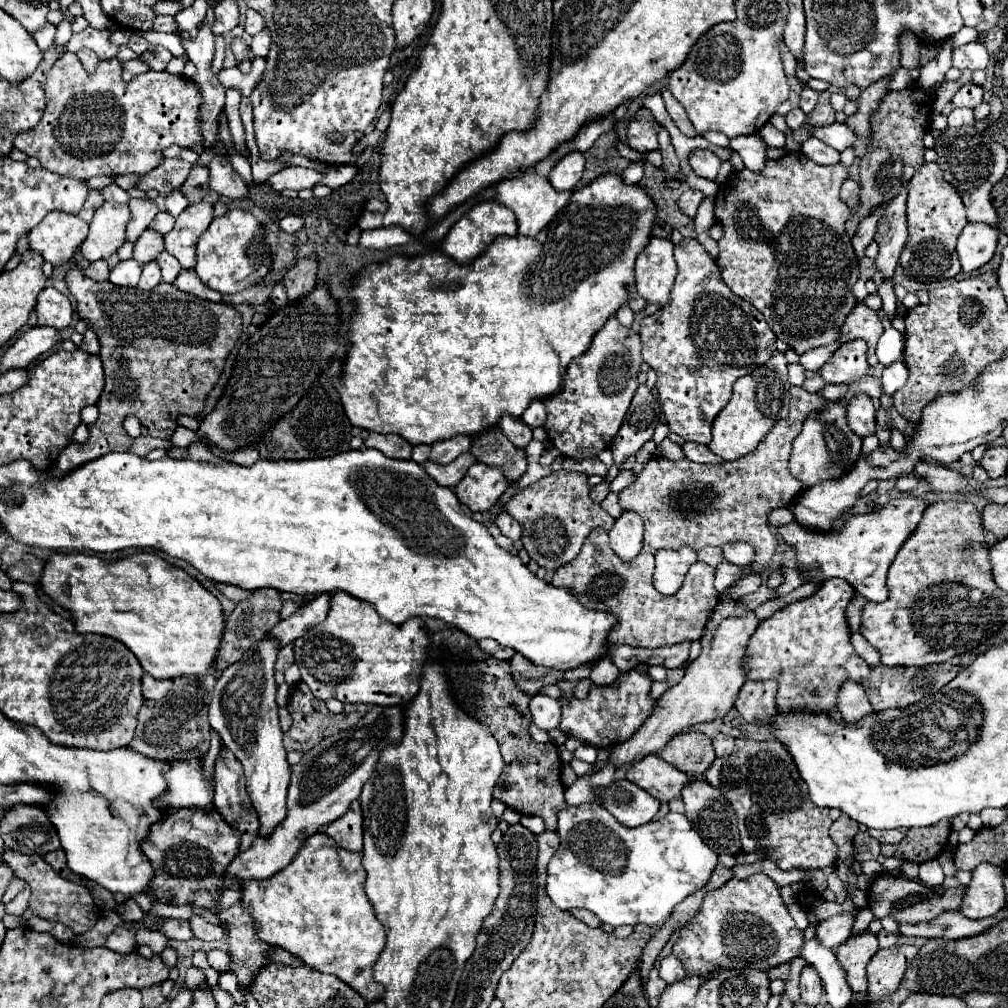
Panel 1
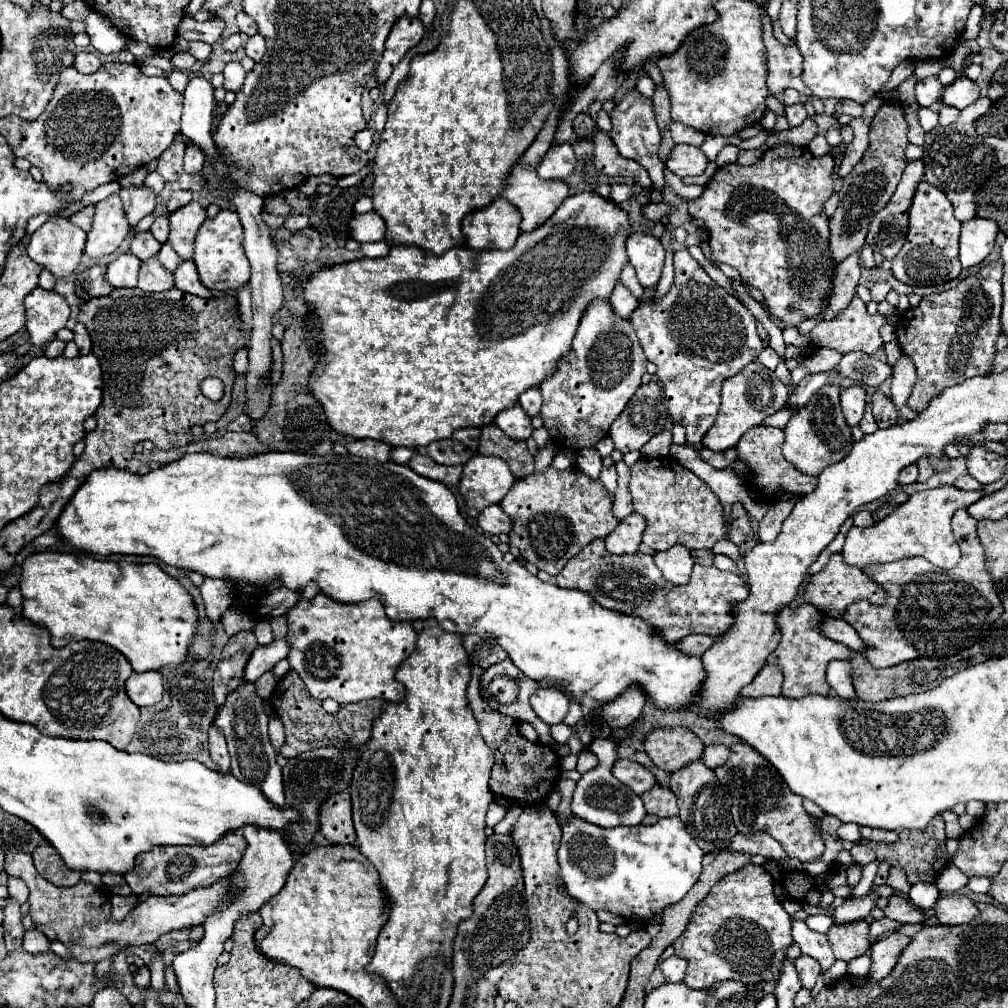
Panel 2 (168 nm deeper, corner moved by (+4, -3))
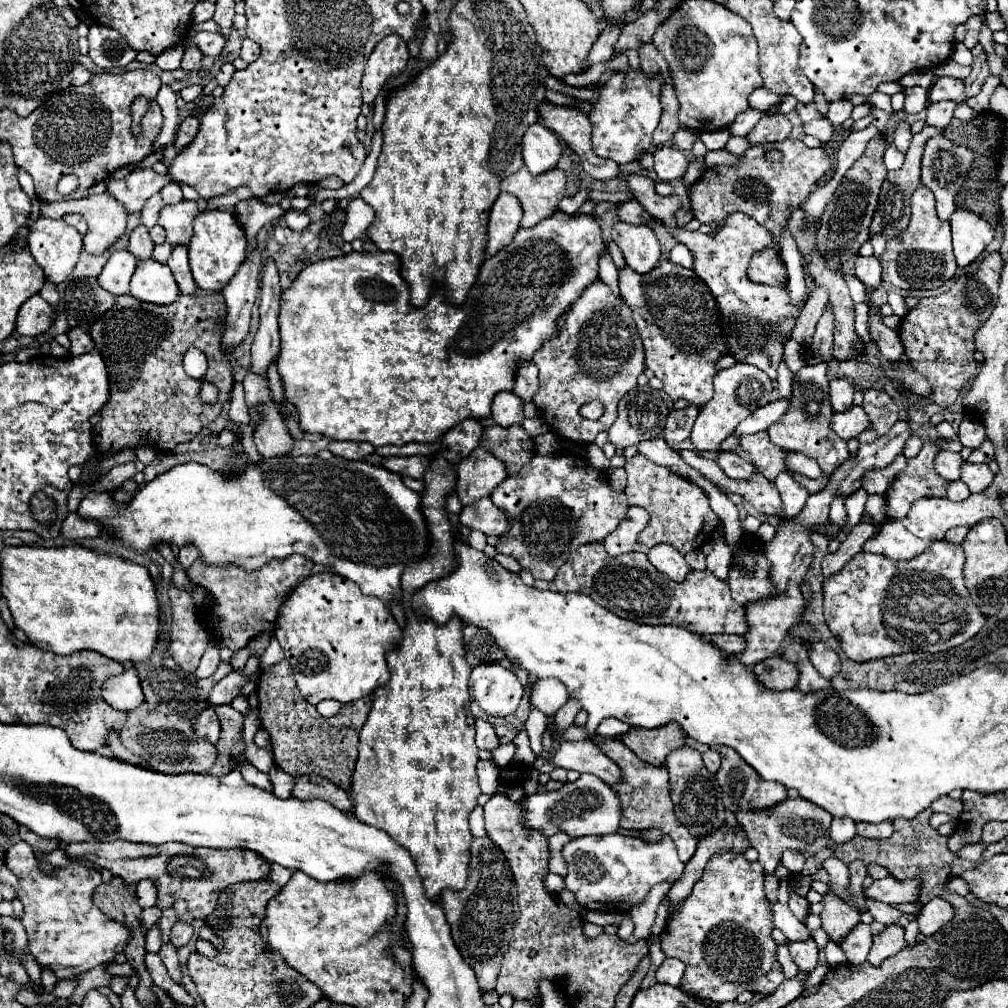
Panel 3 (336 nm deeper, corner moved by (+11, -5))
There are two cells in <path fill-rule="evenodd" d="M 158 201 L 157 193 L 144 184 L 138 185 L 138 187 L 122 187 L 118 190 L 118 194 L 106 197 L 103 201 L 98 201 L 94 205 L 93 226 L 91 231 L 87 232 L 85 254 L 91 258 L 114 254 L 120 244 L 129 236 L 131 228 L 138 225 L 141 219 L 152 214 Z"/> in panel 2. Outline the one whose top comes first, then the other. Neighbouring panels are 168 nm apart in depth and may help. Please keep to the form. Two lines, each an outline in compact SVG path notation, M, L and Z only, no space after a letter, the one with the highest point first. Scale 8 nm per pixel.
M144 184L138 185L138 187L122 187L118 190L117 195L120 196L131 228L138 225L144 217L152 214L159 201L157 193Z
M120 196L106 197L94 205L93 226L87 232L85 254L100 258L114 254L129 236L131 225L126 218Z

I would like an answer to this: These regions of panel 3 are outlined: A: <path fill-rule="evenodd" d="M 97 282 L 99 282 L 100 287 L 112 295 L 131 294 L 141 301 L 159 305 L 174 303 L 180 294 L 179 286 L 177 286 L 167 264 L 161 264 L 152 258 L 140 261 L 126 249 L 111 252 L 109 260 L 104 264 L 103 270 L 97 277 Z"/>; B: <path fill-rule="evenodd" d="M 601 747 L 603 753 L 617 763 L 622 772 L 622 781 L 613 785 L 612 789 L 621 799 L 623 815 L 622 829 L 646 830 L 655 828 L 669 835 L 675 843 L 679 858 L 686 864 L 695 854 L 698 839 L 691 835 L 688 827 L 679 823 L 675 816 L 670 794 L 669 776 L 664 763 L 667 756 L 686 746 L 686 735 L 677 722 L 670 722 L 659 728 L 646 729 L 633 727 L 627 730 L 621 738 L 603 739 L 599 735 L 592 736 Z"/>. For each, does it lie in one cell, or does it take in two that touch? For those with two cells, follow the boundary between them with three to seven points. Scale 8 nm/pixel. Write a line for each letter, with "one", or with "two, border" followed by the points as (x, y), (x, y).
A: two, border (138, 260), (135, 263), (136, 266), (129, 280), (130, 293)
B: two, border (619, 740), (646, 762), (656, 766), (663, 766)

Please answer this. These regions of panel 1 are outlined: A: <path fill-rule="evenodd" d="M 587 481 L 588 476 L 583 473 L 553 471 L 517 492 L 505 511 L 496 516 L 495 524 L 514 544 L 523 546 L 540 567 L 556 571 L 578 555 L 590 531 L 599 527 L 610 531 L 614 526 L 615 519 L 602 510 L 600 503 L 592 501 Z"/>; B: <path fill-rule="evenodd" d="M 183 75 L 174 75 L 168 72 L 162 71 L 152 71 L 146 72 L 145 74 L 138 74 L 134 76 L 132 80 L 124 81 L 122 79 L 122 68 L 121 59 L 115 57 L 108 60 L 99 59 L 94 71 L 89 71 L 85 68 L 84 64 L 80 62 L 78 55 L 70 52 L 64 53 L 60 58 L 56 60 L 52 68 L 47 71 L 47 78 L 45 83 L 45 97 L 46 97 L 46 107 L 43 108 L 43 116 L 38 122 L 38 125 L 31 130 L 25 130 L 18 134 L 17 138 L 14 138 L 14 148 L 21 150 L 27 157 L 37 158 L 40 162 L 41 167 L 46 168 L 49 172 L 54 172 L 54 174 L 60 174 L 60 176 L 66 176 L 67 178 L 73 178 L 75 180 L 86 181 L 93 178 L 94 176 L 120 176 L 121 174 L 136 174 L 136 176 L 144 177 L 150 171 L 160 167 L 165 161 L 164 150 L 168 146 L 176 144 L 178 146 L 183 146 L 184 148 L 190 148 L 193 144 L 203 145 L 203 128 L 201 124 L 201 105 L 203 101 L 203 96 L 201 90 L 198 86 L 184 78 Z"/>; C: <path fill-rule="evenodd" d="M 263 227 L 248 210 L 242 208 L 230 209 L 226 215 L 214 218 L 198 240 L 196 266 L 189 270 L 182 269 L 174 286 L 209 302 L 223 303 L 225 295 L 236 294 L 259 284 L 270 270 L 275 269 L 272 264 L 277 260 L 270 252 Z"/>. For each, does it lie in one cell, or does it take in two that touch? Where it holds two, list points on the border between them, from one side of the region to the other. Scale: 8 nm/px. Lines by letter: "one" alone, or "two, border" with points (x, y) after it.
A: two, border (505, 512), (521, 528), (520, 543)
B: one
C: two, border (193, 269), (197, 277), (204, 284), (215, 289), (223, 296)

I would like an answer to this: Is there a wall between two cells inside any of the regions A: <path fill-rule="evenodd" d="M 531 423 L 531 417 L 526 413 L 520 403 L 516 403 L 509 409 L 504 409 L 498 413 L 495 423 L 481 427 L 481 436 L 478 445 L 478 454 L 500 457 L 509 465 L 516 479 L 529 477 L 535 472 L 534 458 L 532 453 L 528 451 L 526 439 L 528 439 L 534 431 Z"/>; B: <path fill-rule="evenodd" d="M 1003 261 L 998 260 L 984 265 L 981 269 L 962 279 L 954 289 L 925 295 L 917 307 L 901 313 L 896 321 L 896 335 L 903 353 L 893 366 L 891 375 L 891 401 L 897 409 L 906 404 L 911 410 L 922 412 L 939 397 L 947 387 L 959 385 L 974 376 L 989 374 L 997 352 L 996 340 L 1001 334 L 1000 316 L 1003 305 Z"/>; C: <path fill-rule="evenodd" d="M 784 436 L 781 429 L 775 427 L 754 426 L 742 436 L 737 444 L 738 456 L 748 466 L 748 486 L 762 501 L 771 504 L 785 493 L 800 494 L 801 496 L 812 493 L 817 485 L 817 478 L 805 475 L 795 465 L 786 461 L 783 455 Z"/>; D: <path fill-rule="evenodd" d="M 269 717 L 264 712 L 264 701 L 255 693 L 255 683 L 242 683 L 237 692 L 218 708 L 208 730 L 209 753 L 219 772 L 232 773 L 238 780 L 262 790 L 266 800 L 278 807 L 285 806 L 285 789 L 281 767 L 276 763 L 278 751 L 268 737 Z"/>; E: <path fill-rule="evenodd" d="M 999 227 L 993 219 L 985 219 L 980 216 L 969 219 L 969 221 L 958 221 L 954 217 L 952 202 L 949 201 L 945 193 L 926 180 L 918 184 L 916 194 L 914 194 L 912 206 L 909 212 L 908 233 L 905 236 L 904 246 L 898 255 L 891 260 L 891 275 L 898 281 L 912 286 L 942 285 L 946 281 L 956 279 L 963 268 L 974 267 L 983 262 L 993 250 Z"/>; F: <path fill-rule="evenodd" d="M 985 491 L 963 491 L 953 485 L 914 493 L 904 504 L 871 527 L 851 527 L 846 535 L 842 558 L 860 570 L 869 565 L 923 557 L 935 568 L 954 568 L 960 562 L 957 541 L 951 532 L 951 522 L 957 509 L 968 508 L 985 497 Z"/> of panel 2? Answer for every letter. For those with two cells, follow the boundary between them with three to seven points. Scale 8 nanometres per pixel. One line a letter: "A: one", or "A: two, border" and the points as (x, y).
A: two, border (494, 423), (511, 438), (525, 441)
B: two, border (903, 354), (913, 362), (915, 369), (915, 379), (909, 396), (906, 399), (907, 403)
C: one
D: two, border (214, 722), (225, 739), (230, 758), (230, 772)
E: two, border (961, 222), (958, 238), (958, 260), (963, 267)
F: one

